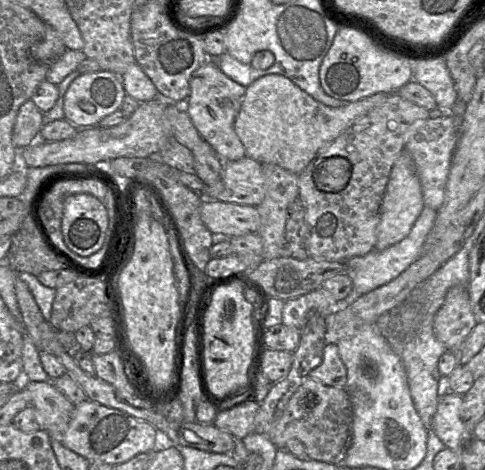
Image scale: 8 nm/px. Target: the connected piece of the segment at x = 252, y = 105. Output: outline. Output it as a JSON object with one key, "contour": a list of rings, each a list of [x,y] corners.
{"contour":[[[268,74],[246,87],[234,129],[246,156],[274,164],[299,175],[318,151],[335,140],[358,118],[382,104],[392,93],[376,93],[341,107],[329,107],[315,100],[283,75]]]}

